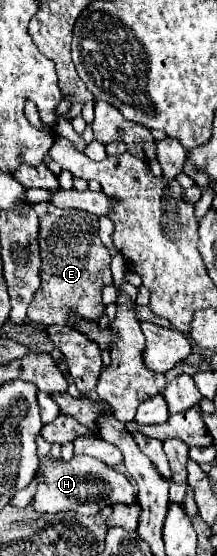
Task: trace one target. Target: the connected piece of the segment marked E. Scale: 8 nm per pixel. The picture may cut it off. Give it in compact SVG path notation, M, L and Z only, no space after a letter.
M35 203L33 211L39 217L39 251L41 251L41 287L35 293L27 317L31 323L37 325L69 325L69 311L75 307L75 317L85 319L85 321L99 321L105 305L101 301L101 289L105 285L113 283L111 277L111 269L109 269L109 253L107 247L101 243L97 229L99 229L99 221L95 215L87 213L87 211L77 211L77 209L57 209L49 203Z

